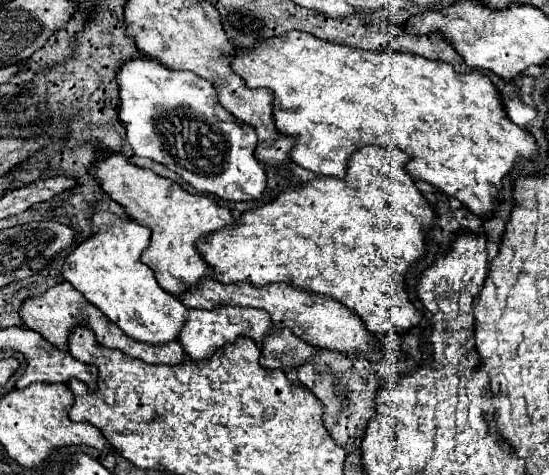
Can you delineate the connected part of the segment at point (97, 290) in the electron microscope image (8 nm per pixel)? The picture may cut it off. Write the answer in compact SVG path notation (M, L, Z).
M96 212L90 218L92 218L92 236L82 244L78 244L72 250L72 254L68 254L62 268L64 280L68 280L90 304L94 304L102 314L106 314L114 324L118 324L130 338L146 344L166 344L170 340L176 340L178 332L186 322L188 308L180 300L176 300L176 296L164 292L156 284L152 270L140 262L142 250L146 250L150 244L150 230L134 222L132 218L120 218L112 212Z

